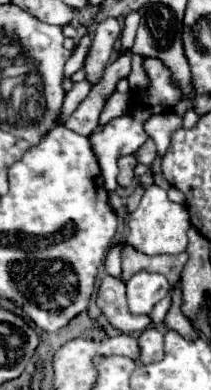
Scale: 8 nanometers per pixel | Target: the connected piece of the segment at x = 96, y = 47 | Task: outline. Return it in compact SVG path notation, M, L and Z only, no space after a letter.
M113 17L105 19L95 29L95 37L93 37L89 55L87 55L85 65L83 65L85 79L91 85L99 83L99 79L103 77L103 71L107 69L107 63L109 63L109 57L111 57L111 51L113 51L113 45L115 45L119 33L121 33L121 25Z

